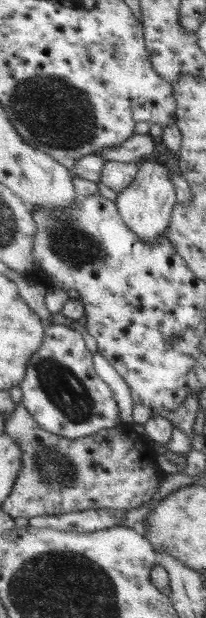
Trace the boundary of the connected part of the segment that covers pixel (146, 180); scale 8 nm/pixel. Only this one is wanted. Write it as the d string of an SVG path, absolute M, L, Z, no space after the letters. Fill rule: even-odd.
M148 160L139 164L136 179L117 195L117 207L126 226L130 227L144 242L156 242L165 235L170 224L172 210L176 208L177 187L172 182L172 173L163 161Z

